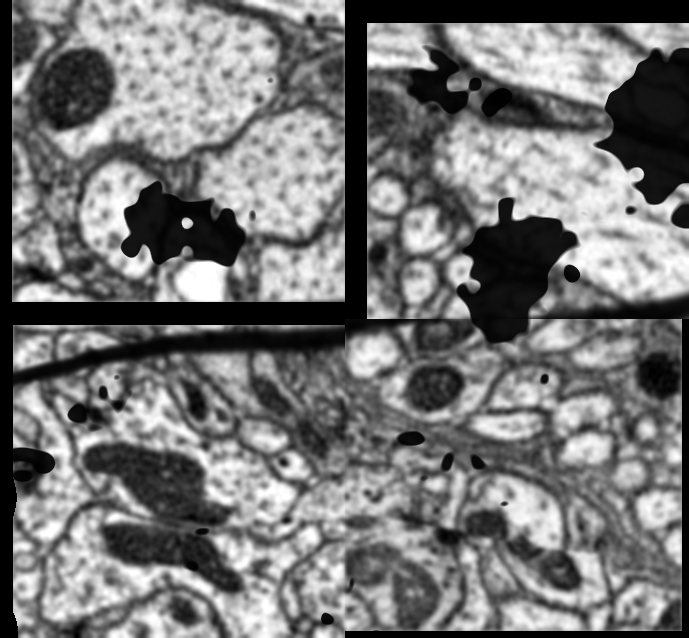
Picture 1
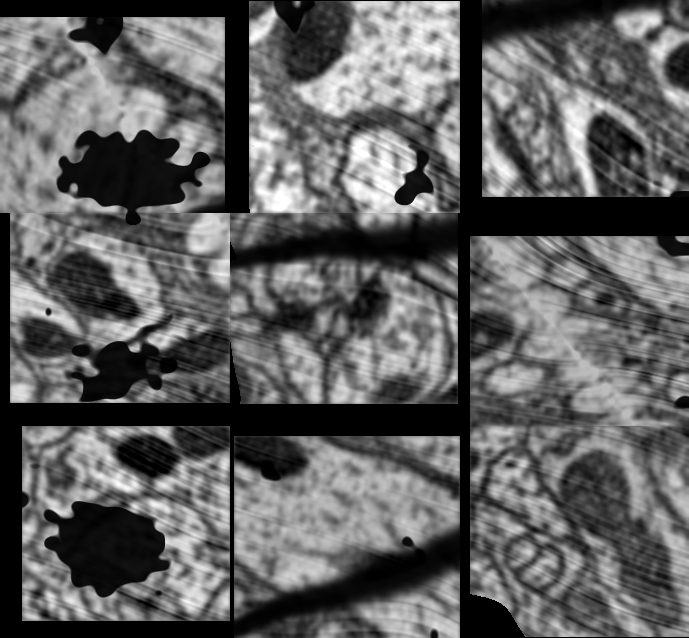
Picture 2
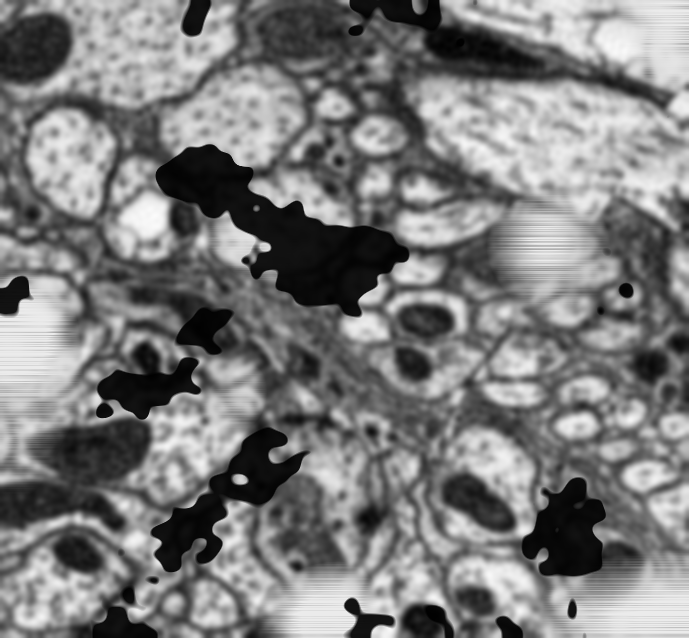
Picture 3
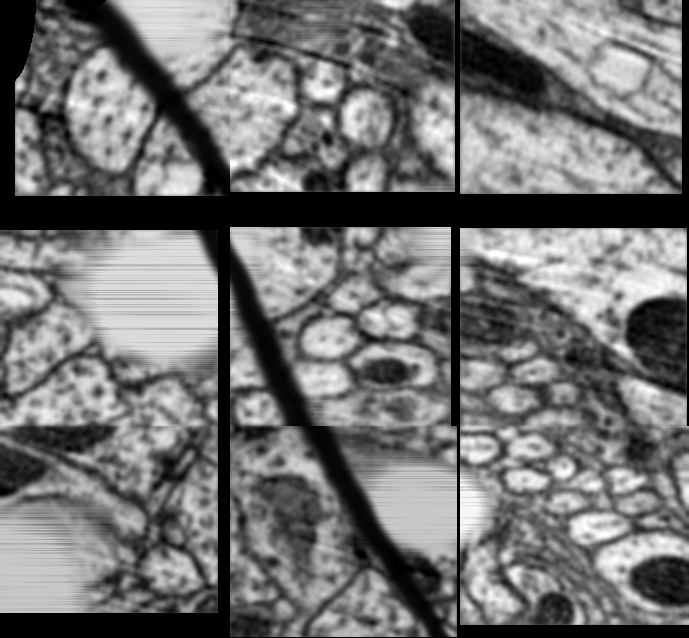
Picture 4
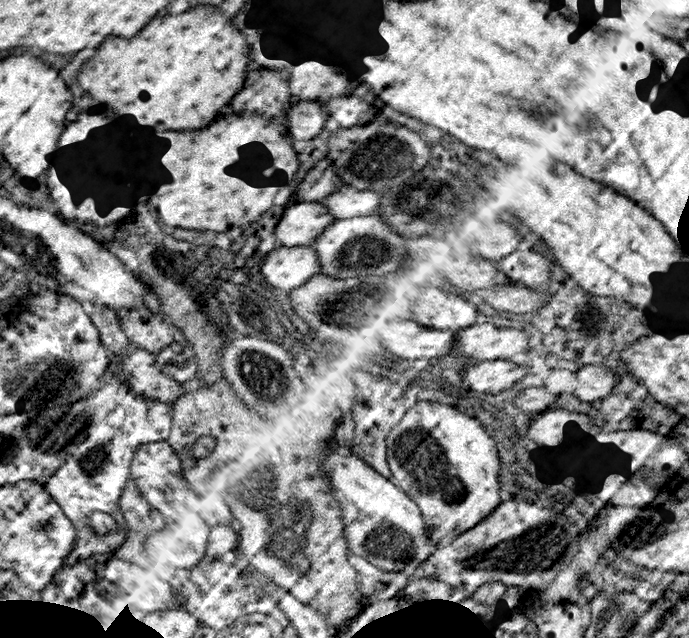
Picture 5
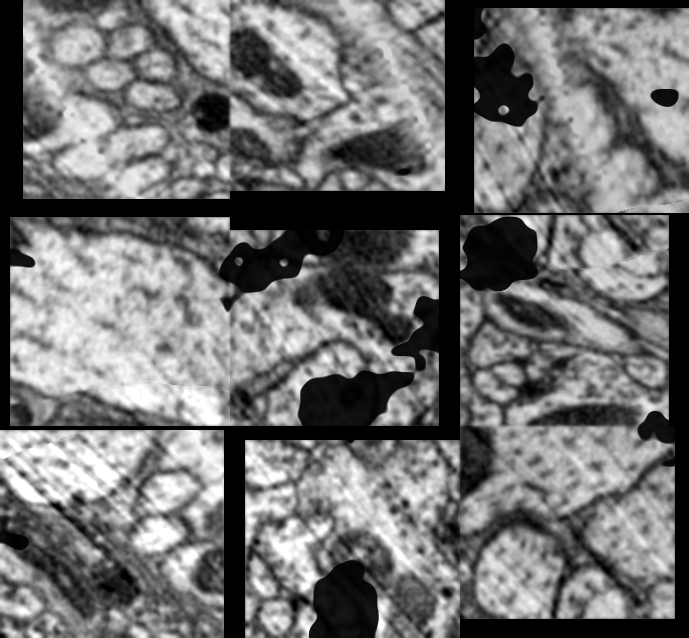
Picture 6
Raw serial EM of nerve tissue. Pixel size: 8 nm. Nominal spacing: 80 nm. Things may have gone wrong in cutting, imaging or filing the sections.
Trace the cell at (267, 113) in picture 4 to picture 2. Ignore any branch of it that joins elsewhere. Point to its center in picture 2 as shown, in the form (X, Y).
(54, 211)

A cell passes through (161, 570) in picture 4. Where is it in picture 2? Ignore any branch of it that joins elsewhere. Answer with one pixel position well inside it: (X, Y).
(538, 576)

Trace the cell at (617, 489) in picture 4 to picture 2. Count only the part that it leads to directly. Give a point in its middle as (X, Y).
(687, 387)

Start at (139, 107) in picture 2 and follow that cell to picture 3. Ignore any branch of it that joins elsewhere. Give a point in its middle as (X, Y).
(335, 105)

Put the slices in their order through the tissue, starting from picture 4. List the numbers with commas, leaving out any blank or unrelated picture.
4, 3, 1, 6, 5, 2

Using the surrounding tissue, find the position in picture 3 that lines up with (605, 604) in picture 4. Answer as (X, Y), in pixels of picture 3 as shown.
(670, 550)

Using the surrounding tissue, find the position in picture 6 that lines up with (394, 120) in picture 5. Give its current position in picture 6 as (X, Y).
(666, 182)

